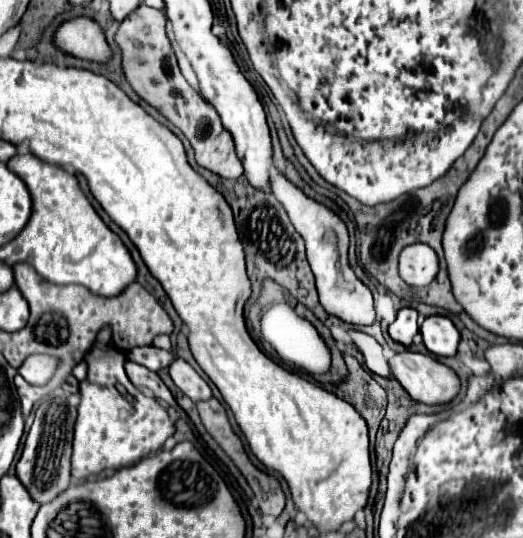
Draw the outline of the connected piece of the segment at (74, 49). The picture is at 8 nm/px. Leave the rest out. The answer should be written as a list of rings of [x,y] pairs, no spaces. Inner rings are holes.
[[[74,16],[54,32],[54,46],[74,58],[108,64],[114,56],[102,26],[88,16]]]

